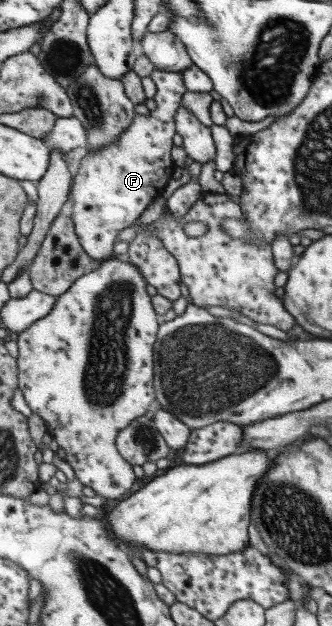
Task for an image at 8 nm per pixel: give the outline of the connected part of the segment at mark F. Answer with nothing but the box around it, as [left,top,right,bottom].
[71,69,187,261]

